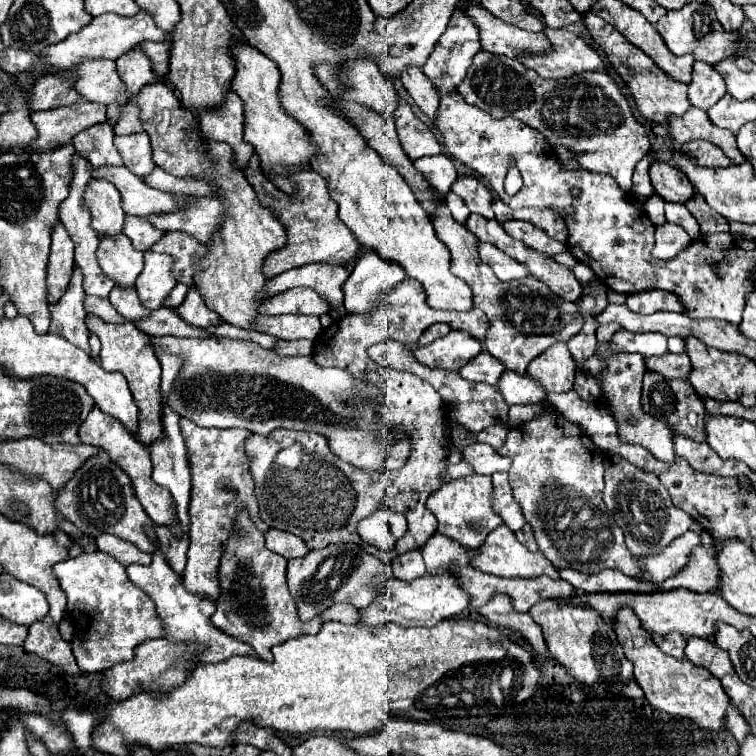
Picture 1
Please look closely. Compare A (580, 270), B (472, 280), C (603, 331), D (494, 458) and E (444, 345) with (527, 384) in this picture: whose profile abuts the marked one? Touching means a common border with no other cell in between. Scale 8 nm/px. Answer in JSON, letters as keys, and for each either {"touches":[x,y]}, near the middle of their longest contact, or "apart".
{"A":"apart","B":{"touches":[514,370]},"C":"apart","D":"apart","E":"apart"}

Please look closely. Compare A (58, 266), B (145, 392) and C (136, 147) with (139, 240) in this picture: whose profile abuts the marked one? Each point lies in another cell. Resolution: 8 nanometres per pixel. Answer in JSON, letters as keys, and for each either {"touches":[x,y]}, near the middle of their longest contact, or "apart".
{"A":"apart","B":"apart","C":"apart"}

